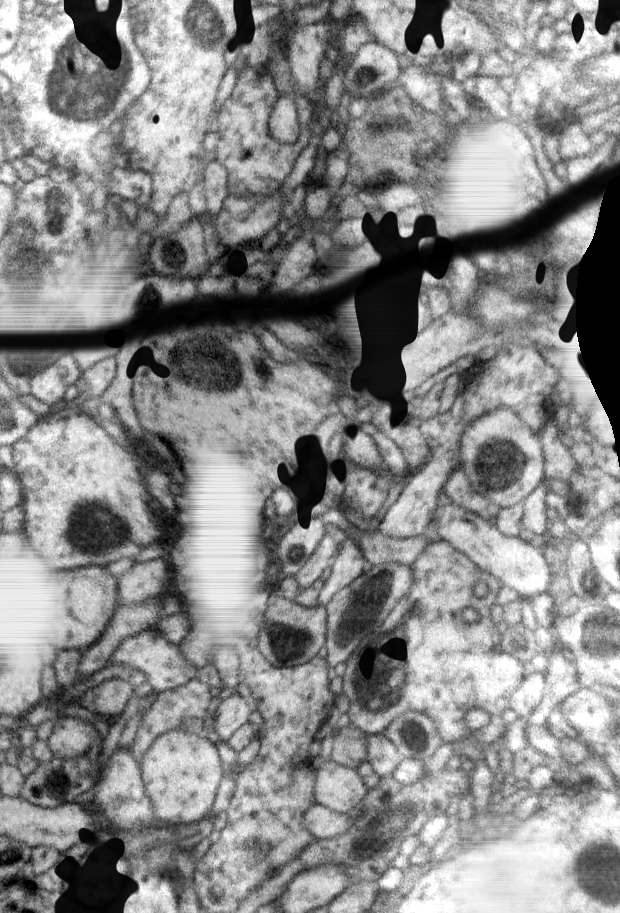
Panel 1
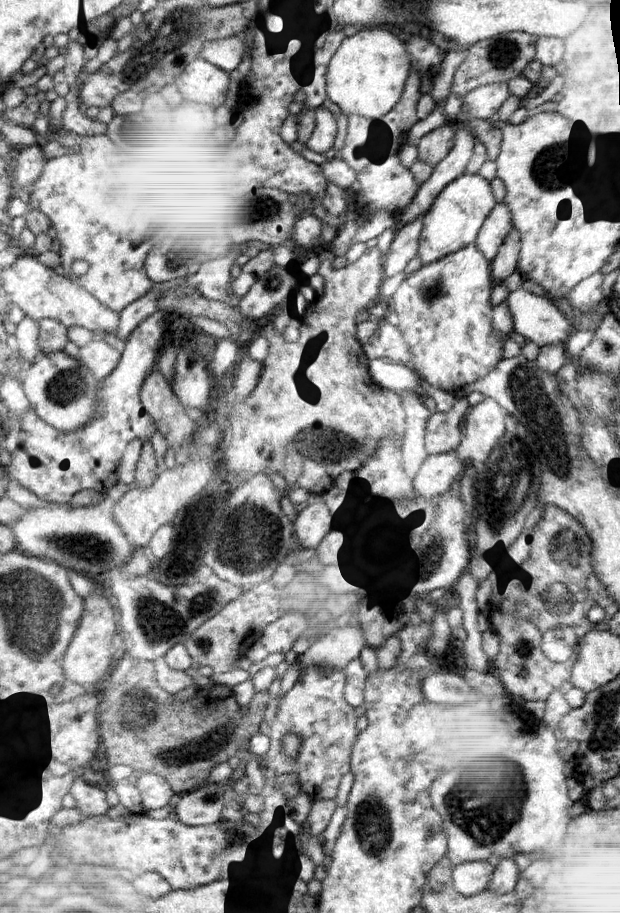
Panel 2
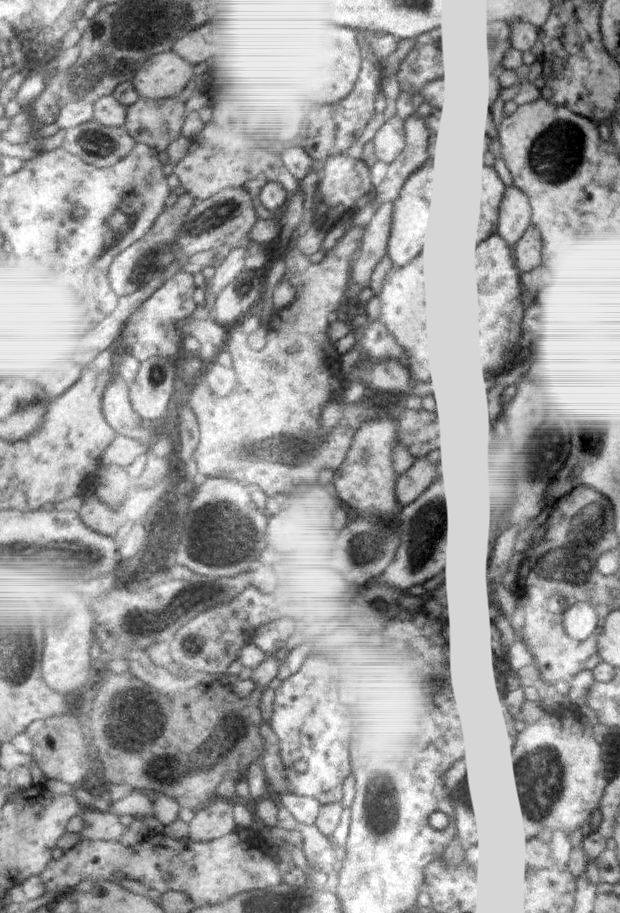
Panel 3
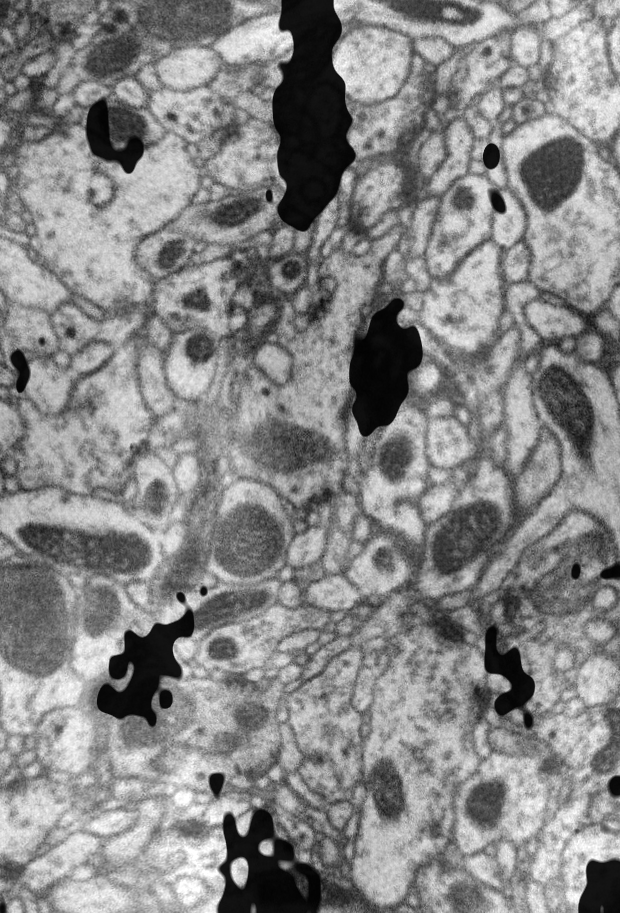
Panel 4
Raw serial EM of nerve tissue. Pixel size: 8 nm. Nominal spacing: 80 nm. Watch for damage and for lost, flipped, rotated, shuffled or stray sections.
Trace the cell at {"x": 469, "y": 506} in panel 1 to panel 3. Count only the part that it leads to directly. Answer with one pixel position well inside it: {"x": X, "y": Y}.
{"x": 59, "y": 379}

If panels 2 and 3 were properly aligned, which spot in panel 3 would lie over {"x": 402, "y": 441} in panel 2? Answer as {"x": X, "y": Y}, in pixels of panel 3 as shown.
{"x": 383, "y": 441}

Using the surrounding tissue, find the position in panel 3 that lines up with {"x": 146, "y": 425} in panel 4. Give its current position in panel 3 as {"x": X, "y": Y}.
{"x": 107, "y": 441}

